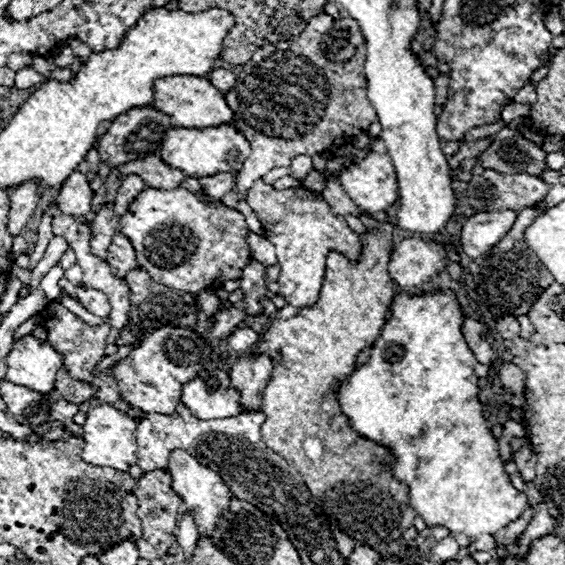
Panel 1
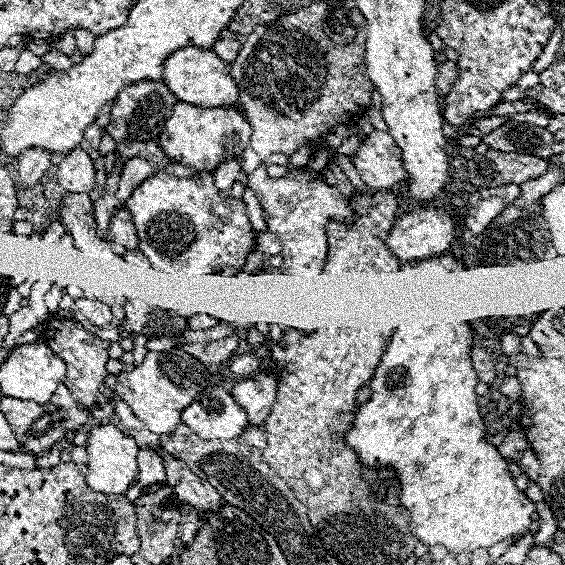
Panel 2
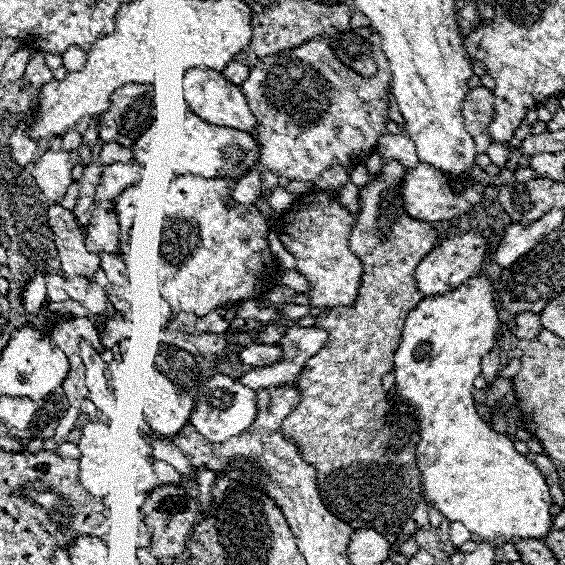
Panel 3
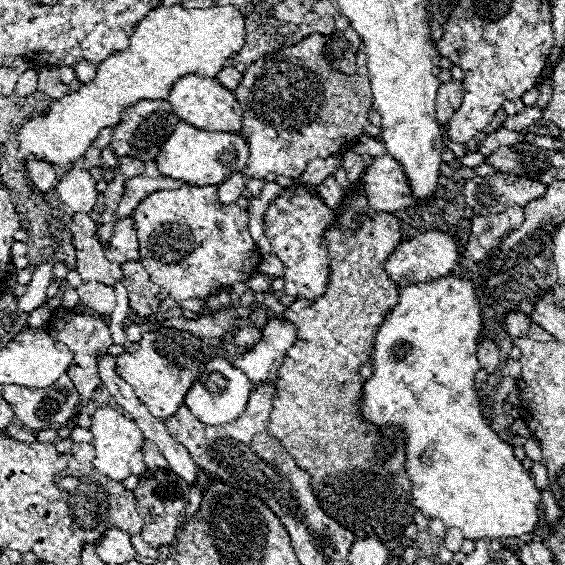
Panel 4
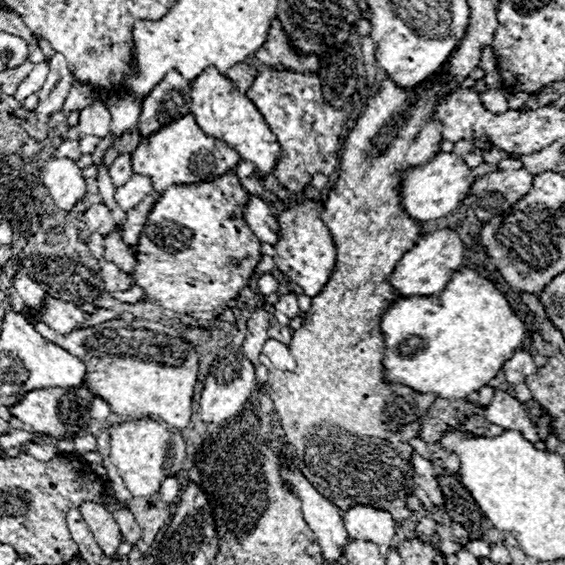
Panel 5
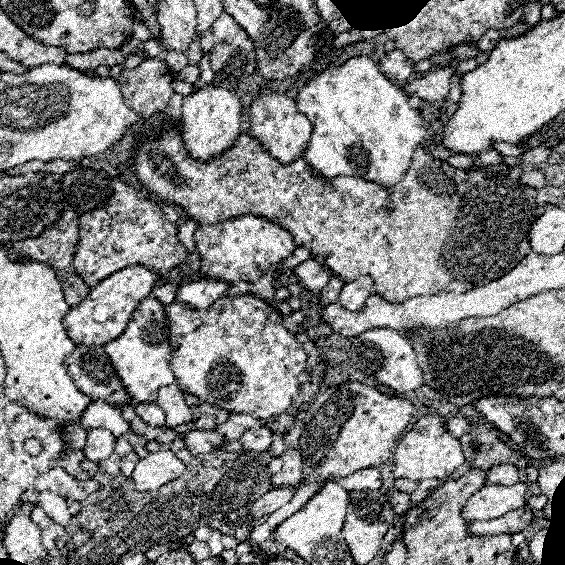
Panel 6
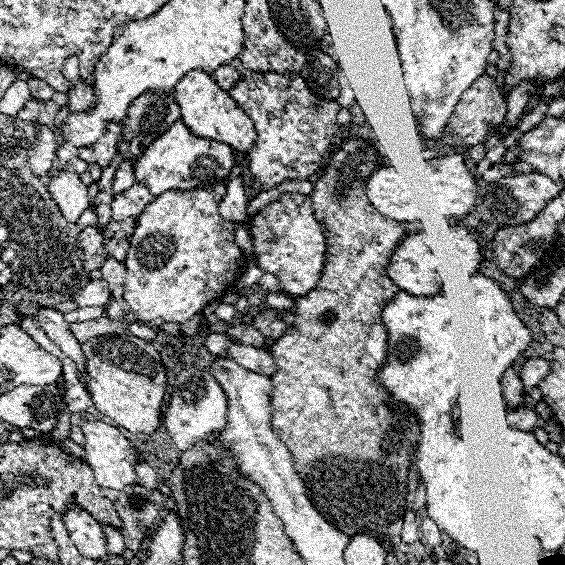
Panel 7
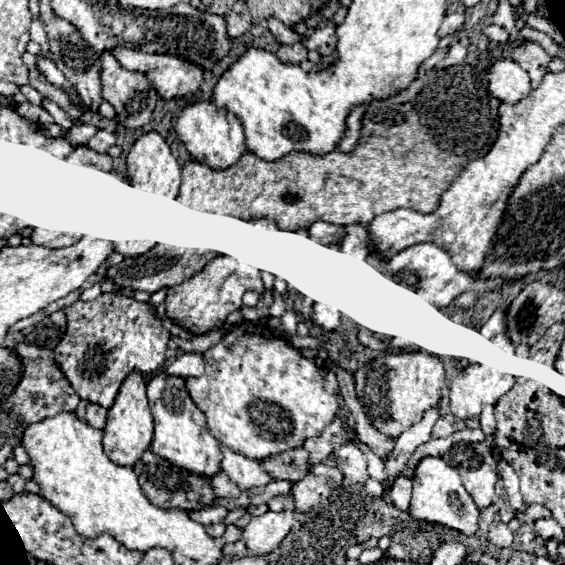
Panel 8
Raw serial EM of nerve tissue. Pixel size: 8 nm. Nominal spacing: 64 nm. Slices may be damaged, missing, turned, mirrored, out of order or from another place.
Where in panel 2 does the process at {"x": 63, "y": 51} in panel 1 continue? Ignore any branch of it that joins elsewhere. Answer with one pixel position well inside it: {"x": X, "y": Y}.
{"x": 66, "y": 44}

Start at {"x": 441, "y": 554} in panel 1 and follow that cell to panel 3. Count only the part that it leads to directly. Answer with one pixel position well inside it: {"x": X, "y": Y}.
{"x": 460, "y": 534}

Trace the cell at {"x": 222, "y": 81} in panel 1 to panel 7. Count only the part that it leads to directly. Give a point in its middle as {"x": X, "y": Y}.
{"x": 228, "y": 77}

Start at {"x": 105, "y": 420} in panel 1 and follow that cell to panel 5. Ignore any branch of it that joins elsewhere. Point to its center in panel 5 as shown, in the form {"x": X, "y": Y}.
{"x": 145, "y": 453}

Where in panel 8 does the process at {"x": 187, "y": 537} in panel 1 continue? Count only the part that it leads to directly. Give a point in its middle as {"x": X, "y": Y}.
{"x": 421, "y": 272}

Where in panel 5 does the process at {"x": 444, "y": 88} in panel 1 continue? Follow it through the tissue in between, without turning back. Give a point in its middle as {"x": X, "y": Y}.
{"x": 527, "y": 131}

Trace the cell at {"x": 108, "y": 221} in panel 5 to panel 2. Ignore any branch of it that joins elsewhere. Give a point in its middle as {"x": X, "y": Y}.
{"x": 79, "y": 210}

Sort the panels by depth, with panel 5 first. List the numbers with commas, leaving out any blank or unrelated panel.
5, 6, 7, 8, 3, 4, 2, 1

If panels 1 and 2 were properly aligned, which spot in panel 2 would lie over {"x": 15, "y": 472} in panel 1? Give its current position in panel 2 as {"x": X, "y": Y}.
{"x": 14, "y": 500}

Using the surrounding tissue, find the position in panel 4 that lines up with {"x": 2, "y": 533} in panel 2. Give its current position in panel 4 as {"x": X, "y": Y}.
{"x": 3, "y": 504}

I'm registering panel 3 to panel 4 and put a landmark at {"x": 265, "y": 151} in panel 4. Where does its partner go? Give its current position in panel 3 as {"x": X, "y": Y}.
{"x": 276, "y": 149}

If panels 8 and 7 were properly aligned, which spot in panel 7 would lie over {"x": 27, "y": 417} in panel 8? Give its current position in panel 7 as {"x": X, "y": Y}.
{"x": 246, "y": 10}

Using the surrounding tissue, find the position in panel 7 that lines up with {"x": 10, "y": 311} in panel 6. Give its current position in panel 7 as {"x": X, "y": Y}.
{"x": 202, "y": 14}

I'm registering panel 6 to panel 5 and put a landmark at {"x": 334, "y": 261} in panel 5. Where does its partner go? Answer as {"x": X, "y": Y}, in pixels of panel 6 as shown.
{"x": 257, "y": 213}

